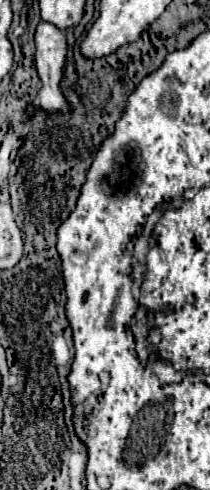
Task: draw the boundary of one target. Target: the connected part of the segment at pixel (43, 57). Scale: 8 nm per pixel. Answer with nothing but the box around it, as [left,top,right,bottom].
[34,20,68,112]

